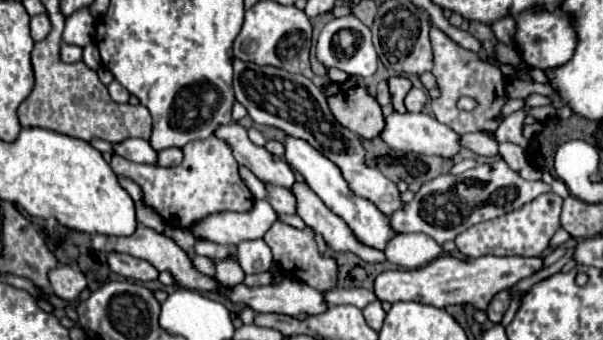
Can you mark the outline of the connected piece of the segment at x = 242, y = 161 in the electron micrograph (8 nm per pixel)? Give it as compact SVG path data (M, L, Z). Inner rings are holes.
M237 123L221 125L215 131L215 137L231 143L233 155L239 161L239 165L245 165L247 169L251 169L261 181L265 181L269 185L285 187L289 191L293 189L293 185L297 181L293 169L283 159L271 157L271 153L265 147L253 145L247 137L247 131L241 125L237 125Z

